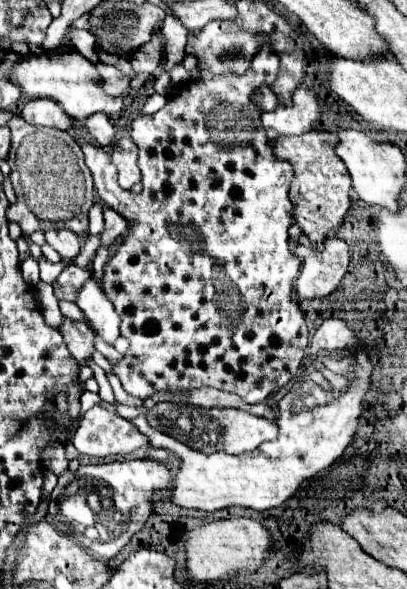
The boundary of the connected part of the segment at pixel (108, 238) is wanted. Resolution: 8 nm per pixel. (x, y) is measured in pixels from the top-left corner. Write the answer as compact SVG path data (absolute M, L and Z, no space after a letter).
M109 208L103 210L103 218L105 218L105 228L101 232L101 244L109 246L127 230L127 222L123 222L123 216L115 214L115 210Z

